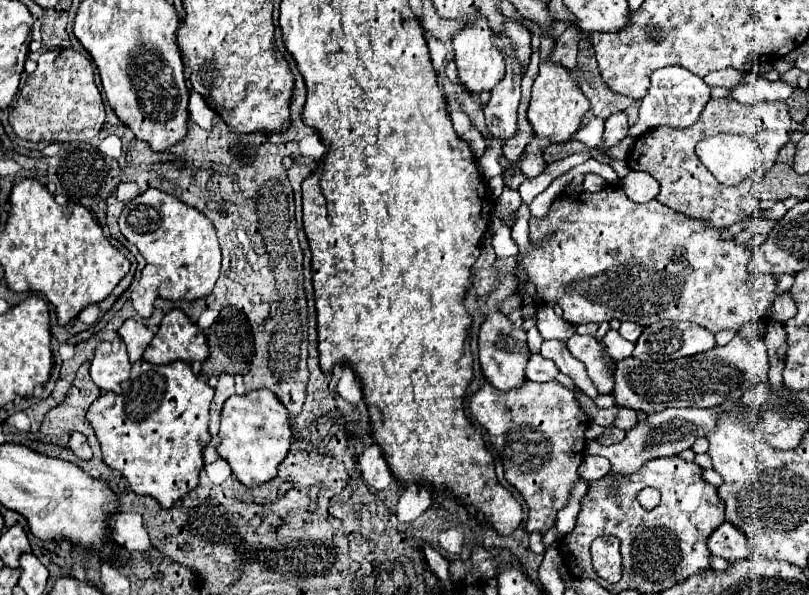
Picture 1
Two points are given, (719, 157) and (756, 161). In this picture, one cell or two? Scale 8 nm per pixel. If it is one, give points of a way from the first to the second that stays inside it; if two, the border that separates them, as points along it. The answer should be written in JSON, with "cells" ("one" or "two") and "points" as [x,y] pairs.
{"cells":"one","points":[[737,162]]}

